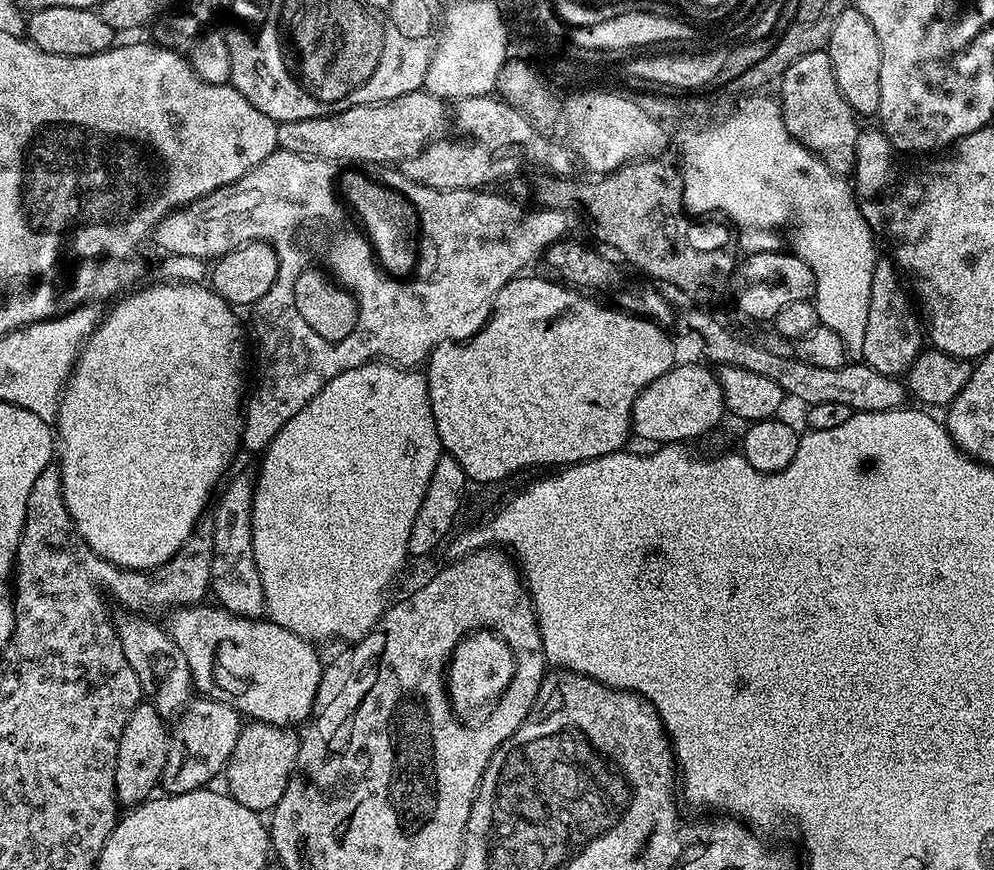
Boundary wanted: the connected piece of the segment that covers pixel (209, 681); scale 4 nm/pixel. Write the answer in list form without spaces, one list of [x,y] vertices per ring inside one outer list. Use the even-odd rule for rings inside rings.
[[[201,602],[180,606],[171,613],[166,631],[186,658],[195,691],[201,697],[226,702],[249,721],[273,724],[279,728],[303,725],[311,717],[318,694],[318,682],[324,673],[324,664],[309,641],[298,634],[273,624],[267,618],[249,618],[228,612],[225,608]]]

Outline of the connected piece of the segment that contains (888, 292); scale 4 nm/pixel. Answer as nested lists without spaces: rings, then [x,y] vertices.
[[[877,259],[872,265],[872,281],[870,282],[870,306],[866,314],[866,330],[858,352],[862,354],[863,363],[872,367],[883,376],[903,377],[908,367],[914,363],[922,351],[922,324],[912,313],[914,300],[904,289],[905,281],[891,259]]]

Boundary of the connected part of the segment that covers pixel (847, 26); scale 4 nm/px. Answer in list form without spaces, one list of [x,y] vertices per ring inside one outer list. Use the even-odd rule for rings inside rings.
[[[855,6],[844,8],[834,22],[833,29],[830,30],[826,51],[830,58],[830,66],[834,66],[834,82],[838,82],[838,90],[842,90],[842,98],[846,98],[846,102],[857,117],[875,117],[878,113],[878,70],[882,66],[882,58],[878,50],[878,34],[874,34],[874,26],[866,22],[866,14],[862,14]]]

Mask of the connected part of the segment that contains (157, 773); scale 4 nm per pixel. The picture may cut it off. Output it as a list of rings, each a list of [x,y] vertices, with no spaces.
[[[141,702],[130,714],[130,718],[122,730],[122,738],[116,745],[114,786],[117,801],[121,805],[143,804],[161,787],[160,779],[162,770],[166,766],[166,754],[170,743],[170,728],[169,725],[164,724],[167,724],[165,717],[158,714],[156,705],[151,702]]]

